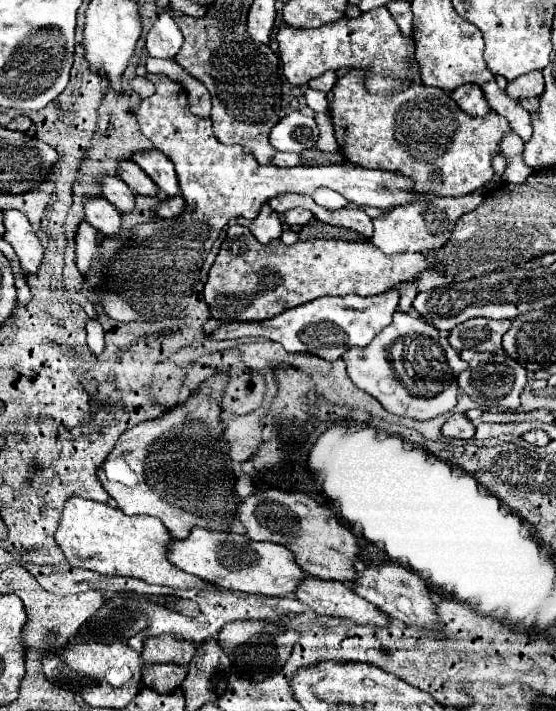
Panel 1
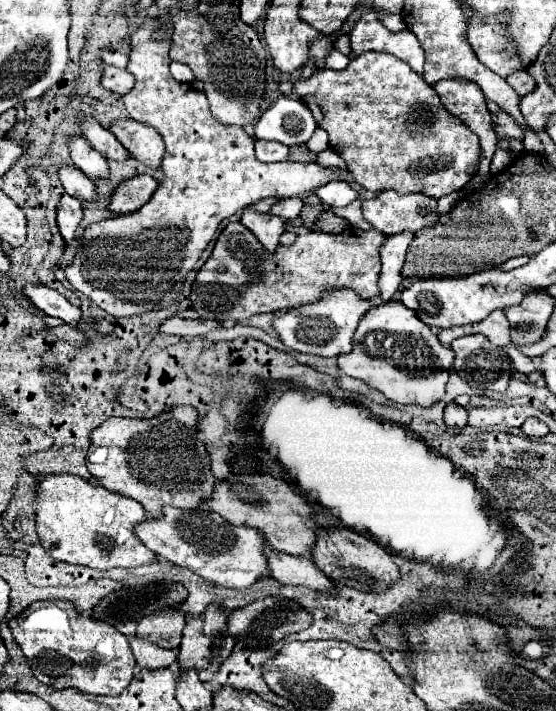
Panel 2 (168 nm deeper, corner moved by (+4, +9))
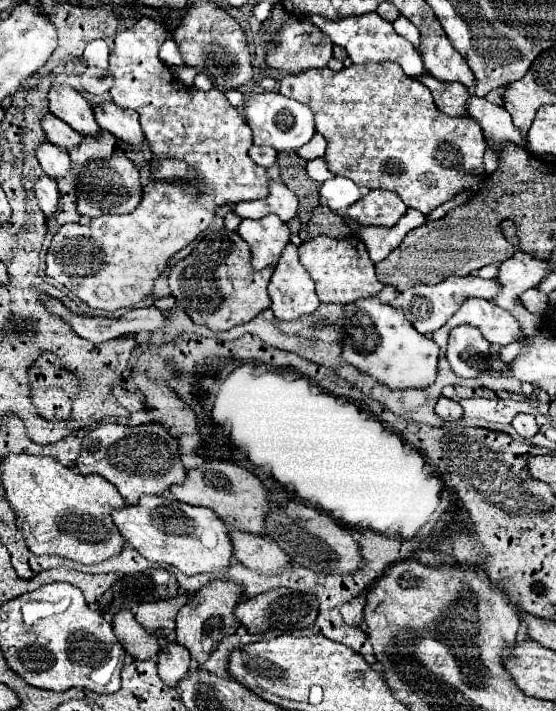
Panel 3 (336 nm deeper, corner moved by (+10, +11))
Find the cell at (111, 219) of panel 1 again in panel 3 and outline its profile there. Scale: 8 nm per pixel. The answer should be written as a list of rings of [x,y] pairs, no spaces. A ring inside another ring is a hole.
[[[45,142],[41,150],[37,150],[37,158],[41,162],[41,168],[45,170],[47,176],[51,178],[61,178],[67,176],[67,172],[71,170],[71,160],[67,152],[61,152],[61,148],[57,148],[55,144]]]

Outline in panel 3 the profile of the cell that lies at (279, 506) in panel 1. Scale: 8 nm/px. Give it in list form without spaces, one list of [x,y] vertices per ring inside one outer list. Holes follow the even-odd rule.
[[[205,462],[203,466],[189,470],[185,484],[173,486],[171,494],[179,502],[215,510],[229,528],[235,528],[253,536],[267,534],[265,518],[269,512],[269,490],[255,474],[251,474],[247,468],[241,468],[233,462]]]

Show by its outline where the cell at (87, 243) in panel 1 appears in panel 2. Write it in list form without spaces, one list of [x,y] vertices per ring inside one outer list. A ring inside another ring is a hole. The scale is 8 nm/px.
[[[61,194],[59,206],[57,206],[57,226],[61,230],[61,236],[67,244],[77,240],[75,230],[79,228],[79,222],[83,218],[81,202],[77,198],[71,198],[69,194]]]

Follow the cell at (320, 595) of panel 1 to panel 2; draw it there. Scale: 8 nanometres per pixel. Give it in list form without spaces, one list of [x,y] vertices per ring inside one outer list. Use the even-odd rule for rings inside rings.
[[[265,546],[267,562],[271,576],[279,584],[291,586],[307,586],[311,590],[329,590],[335,584],[313,564],[309,556],[291,556],[283,554],[271,546]]]

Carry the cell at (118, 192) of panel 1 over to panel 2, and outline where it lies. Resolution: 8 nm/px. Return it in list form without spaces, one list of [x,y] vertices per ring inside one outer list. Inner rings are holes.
[[[69,136],[67,146],[71,150],[71,162],[79,166],[79,170],[83,170],[91,180],[109,176],[107,160],[83,136]]]

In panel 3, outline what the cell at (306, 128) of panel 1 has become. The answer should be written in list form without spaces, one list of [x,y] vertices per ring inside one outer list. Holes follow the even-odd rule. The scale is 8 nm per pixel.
[[[279,92],[255,94],[245,102],[243,110],[245,110],[247,124],[253,130],[253,144],[255,146],[273,146],[277,152],[299,150],[315,134],[313,112],[305,104],[299,104],[291,98],[285,98]]]

